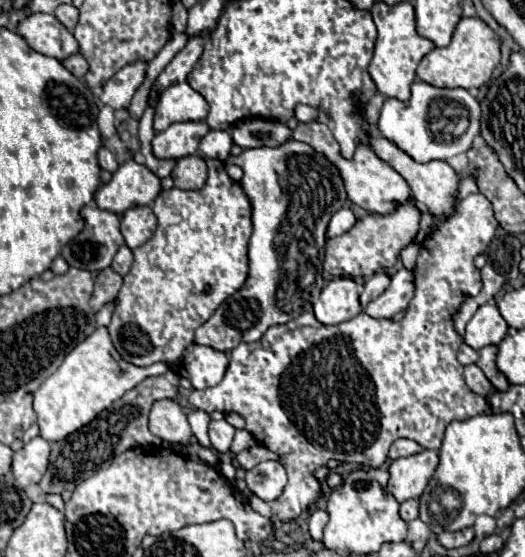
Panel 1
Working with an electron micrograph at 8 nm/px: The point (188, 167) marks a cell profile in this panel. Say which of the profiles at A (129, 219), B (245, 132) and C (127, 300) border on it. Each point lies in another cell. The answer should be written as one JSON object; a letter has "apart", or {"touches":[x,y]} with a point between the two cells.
{"A":"apart","B":"apart","C":{"touches":[205,180]}}

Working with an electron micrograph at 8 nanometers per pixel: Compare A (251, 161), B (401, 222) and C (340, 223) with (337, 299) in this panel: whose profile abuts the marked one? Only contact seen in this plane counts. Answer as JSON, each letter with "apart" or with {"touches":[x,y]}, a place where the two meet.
{"A":{"touches":[317,294]},"B":{"touches":[344,276]},"C":"apart"}

